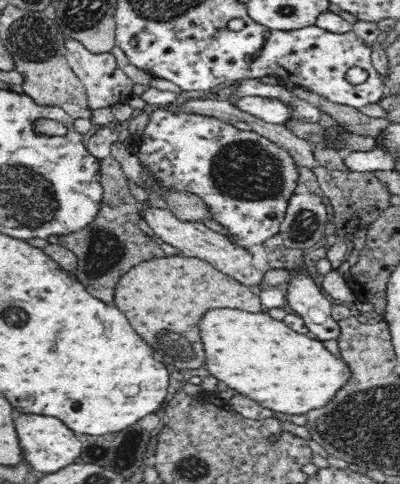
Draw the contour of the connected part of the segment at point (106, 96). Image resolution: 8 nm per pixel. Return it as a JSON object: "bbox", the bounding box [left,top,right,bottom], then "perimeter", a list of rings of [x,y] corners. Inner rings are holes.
{"bbox":[65,39,133,111],"perimeter":[[[68,39],[65,41],[66,58],[68,64],[82,81],[88,97],[91,111],[100,107],[111,107],[115,104],[128,102],[133,97],[133,81],[117,66],[117,61],[111,52],[93,53],[79,41]]]}

